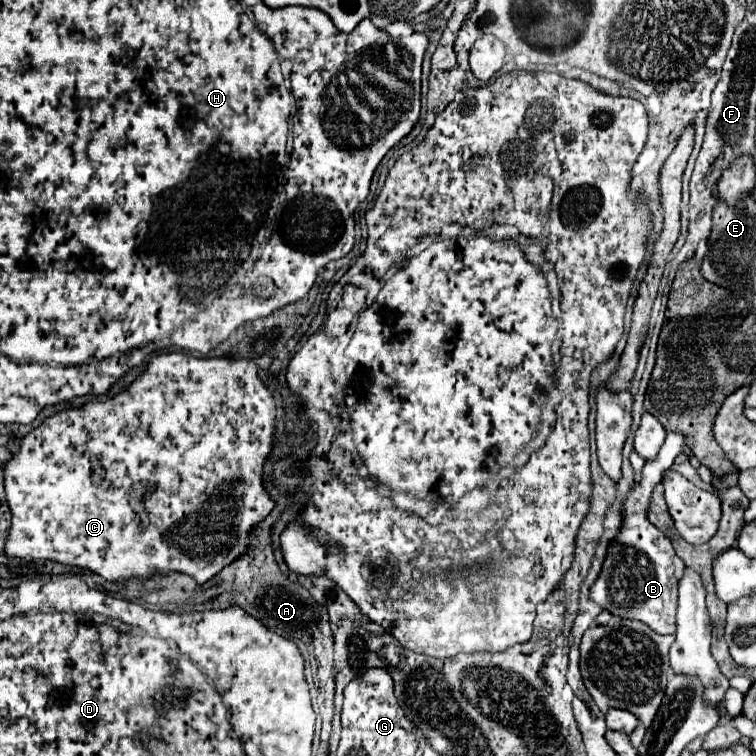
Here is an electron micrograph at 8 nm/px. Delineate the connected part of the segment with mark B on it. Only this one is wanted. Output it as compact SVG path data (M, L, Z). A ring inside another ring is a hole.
M667 433L663 447L655 459L649 459L643 469L639 483L629 491L621 507L621 527L615 539L607 547L607 555L599 577L589 589L591 601L601 605L611 615L621 619L641 621L661 635L675 633L677 613L677 583L685 571L685 563L677 557L669 535L657 529L647 519L647 507L653 487L663 479L663 473L673 465L675 457L683 451L685 439L681 433Z

